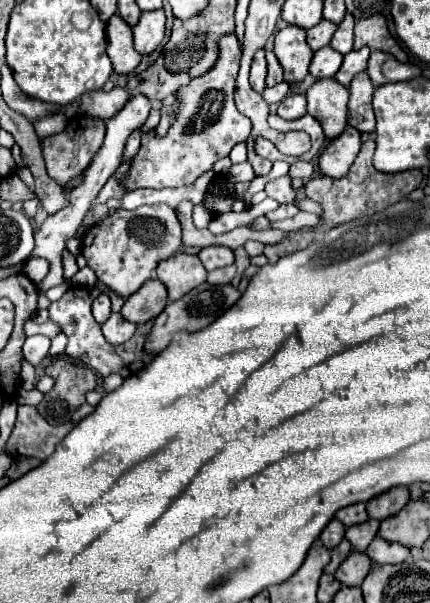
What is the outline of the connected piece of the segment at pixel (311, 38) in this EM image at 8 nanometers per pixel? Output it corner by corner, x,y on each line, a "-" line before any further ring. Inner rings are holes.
321,20
317,26
307,30
307,44
311,46
311,50
319,50
319,48
329,44
335,30
337,30
335,24
331,24
329,20

